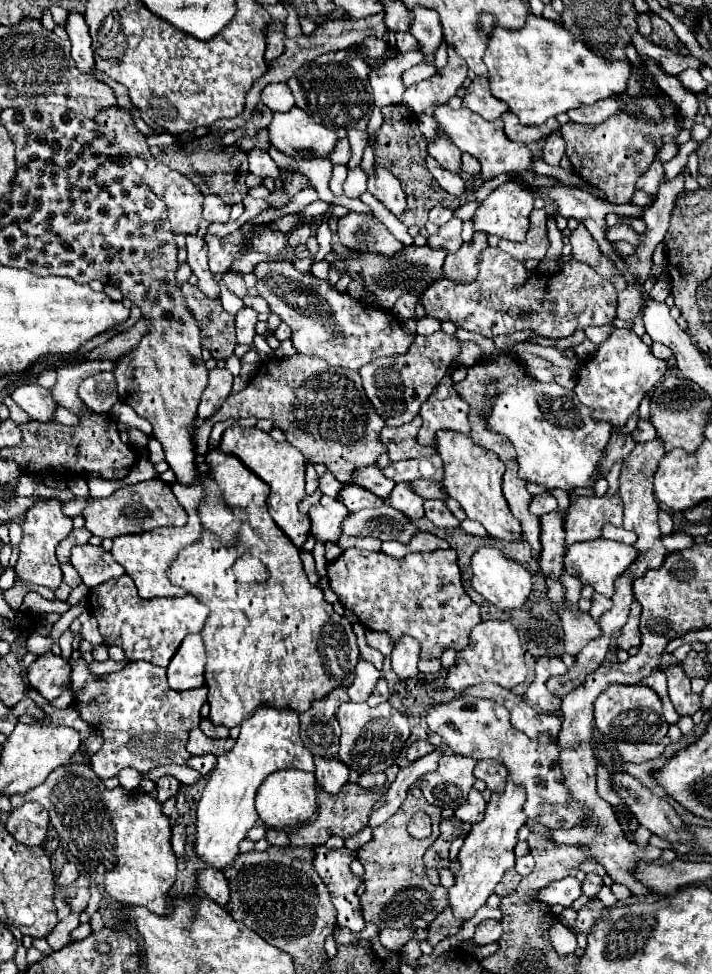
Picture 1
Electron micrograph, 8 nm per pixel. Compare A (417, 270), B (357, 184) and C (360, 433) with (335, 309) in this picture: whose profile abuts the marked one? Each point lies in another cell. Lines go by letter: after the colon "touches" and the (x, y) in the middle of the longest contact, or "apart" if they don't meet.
A: touches (383, 309)
B: apart
C: touches (349, 369)

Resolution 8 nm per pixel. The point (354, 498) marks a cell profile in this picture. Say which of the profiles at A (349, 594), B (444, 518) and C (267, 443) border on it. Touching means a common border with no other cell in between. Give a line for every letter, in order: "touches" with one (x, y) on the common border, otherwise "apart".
A: apart
B: apart
C: apart

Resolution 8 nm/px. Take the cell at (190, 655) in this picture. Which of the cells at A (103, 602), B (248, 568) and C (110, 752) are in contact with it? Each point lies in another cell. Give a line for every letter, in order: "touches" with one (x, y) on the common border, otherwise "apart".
A: touches (179, 646)
B: apart
C: touches (179, 690)

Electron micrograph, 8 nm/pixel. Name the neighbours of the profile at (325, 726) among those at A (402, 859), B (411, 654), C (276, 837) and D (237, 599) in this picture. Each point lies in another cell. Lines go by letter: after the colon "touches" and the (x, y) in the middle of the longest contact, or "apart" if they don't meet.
A: apart
B: apart
C: apart
D: touches (322, 698)

